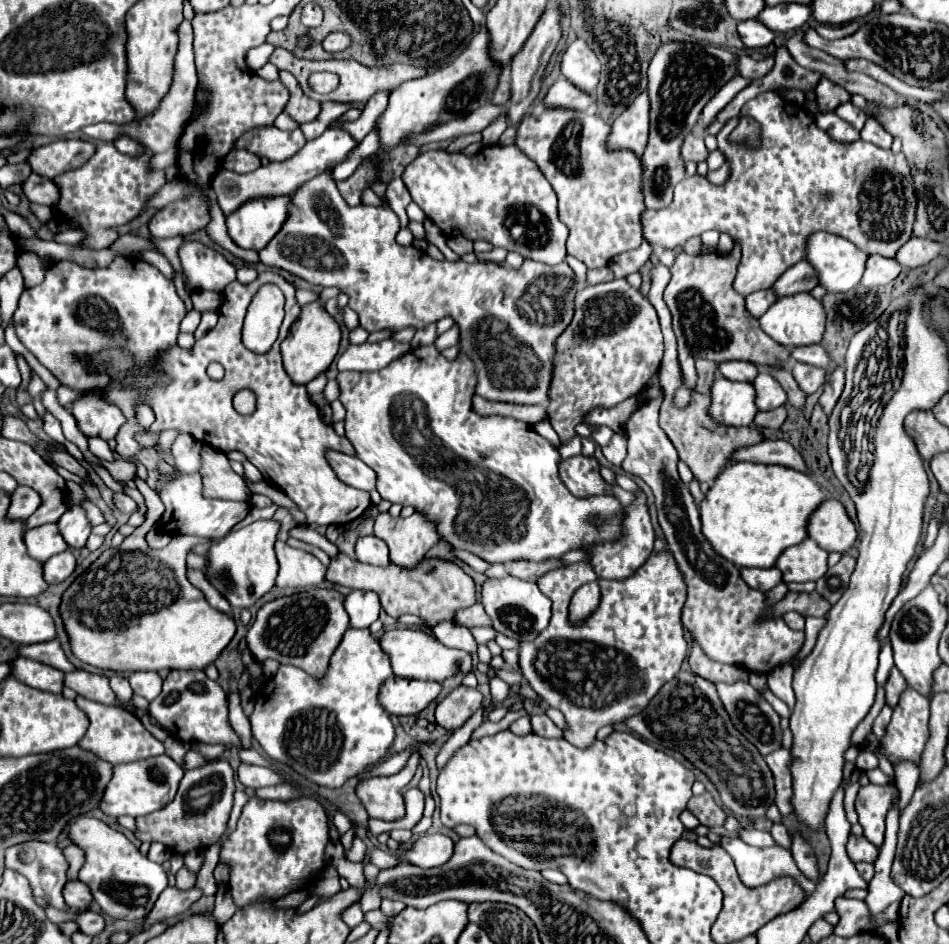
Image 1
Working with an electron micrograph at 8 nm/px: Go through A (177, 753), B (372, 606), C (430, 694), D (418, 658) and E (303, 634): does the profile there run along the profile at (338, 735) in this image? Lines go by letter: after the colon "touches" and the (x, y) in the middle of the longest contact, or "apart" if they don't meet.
A: apart
B: touches (358, 627)
C: touches (379, 698)
D: touches (387, 655)
E: touches (328, 661)

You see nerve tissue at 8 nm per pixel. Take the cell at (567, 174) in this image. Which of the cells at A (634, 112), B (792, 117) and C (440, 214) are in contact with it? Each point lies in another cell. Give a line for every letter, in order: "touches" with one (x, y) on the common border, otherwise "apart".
A: touches (617, 150)
B: touches (640, 224)
C: touches (553, 191)

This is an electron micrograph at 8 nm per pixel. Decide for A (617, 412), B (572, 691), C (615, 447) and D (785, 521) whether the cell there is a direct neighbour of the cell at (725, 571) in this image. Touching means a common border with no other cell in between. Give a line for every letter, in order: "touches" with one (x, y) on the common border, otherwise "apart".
A: touches (630, 415)
B: touches (684, 580)
C: touches (626, 450)
D: touches (711, 543)

